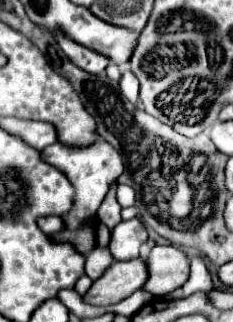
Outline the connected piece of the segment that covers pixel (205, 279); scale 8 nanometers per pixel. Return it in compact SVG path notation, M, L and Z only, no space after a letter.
M199 255L191 257L191 275L189 275L189 281L185 285L181 285L177 291L173 291L169 295L169 299L181 299L181 297L187 297L187 295L191 295L195 291L209 293L209 291L217 289L215 283L211 281L211 273L209 273L207 265L201 263L201 259L203 257L199 257Z

